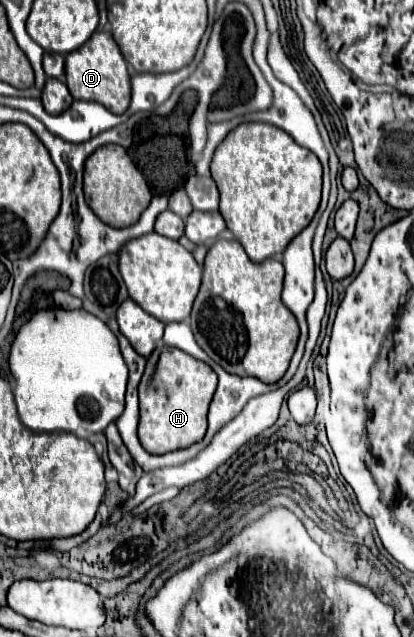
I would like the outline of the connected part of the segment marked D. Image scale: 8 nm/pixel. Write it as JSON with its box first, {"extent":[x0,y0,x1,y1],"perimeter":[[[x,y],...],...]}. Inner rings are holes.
{"extent":[66,31,130,115],"perimeter":[[[96,31],[78,51],[66,55],[66,85],[74,99],[96,101],[108,111],[122,115],[130,105],[130,75],[112,33]]]}

